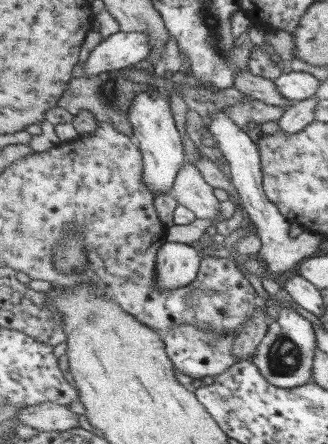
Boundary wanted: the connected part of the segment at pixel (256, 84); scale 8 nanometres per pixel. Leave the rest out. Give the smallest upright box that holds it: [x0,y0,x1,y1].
[236,70,294,108]

